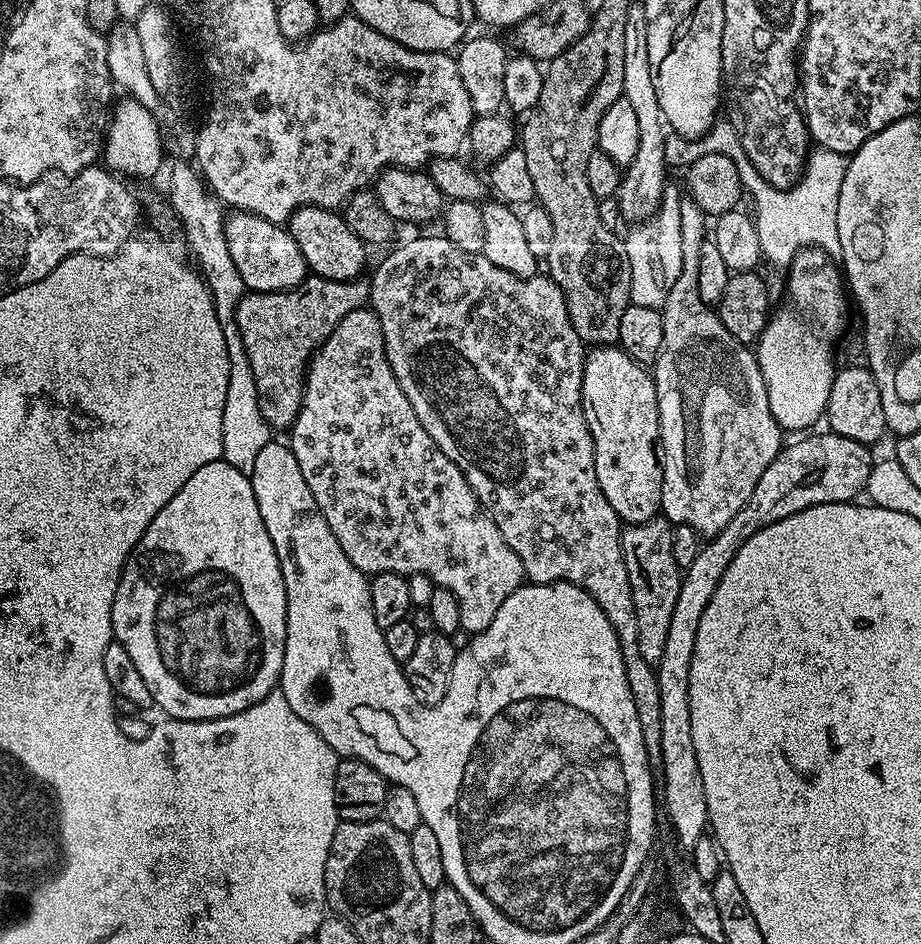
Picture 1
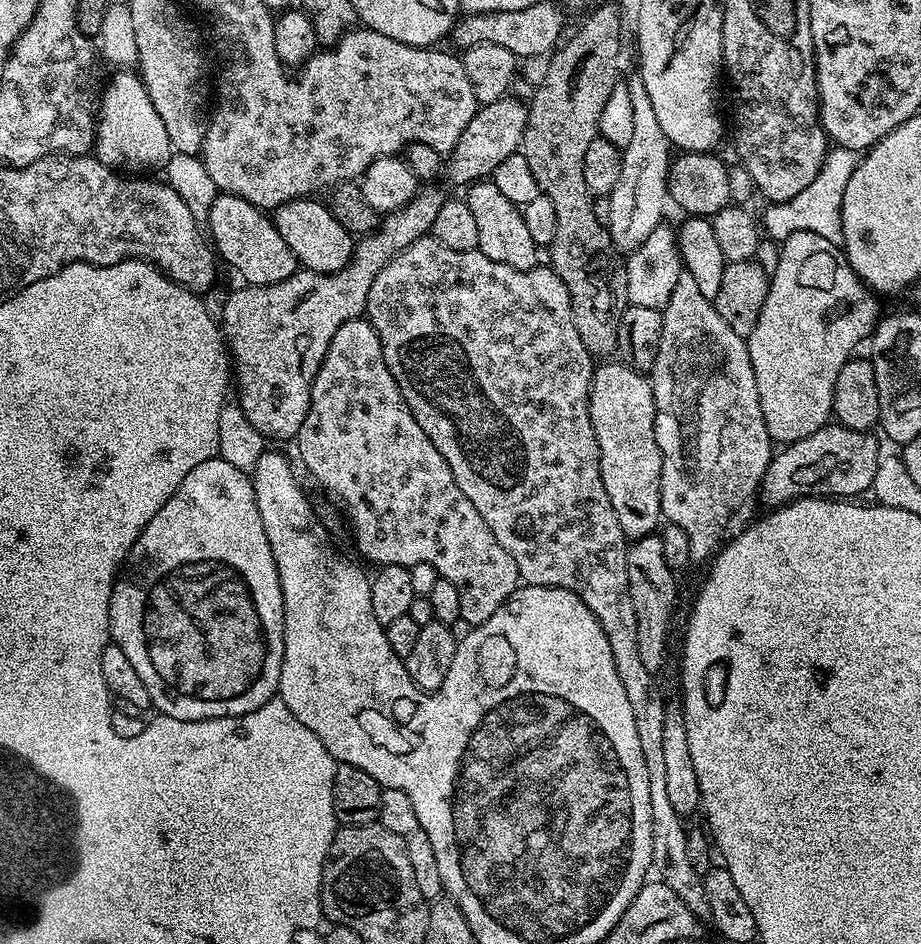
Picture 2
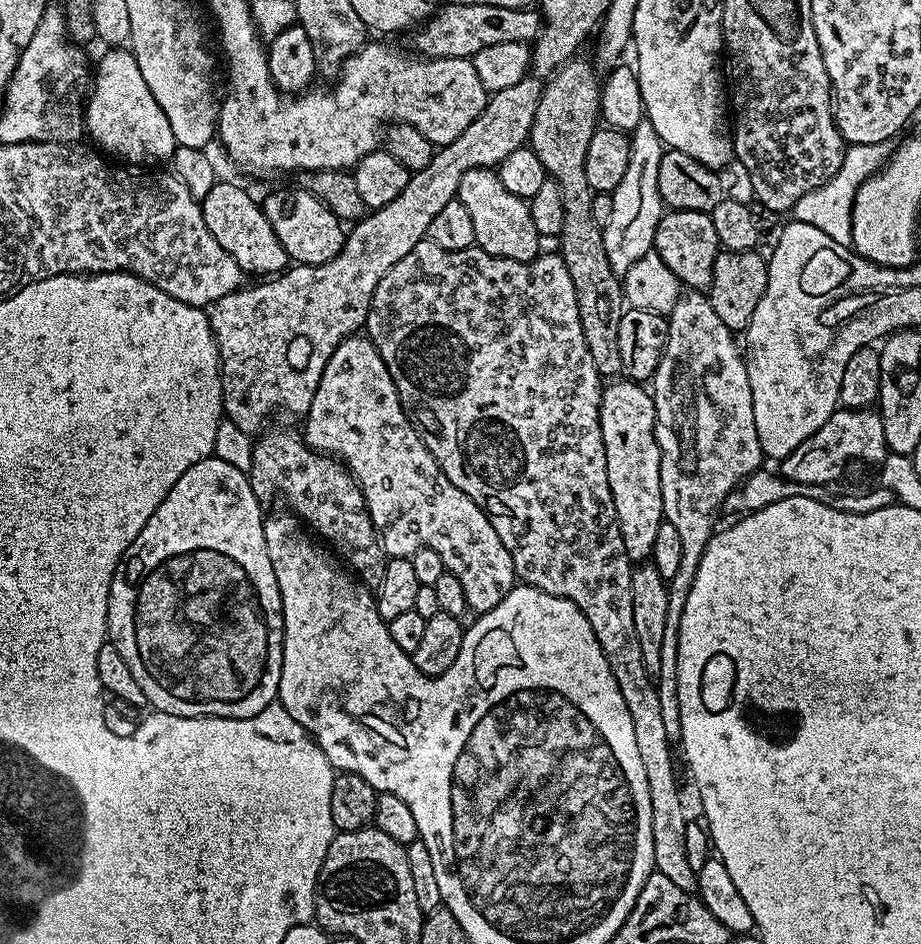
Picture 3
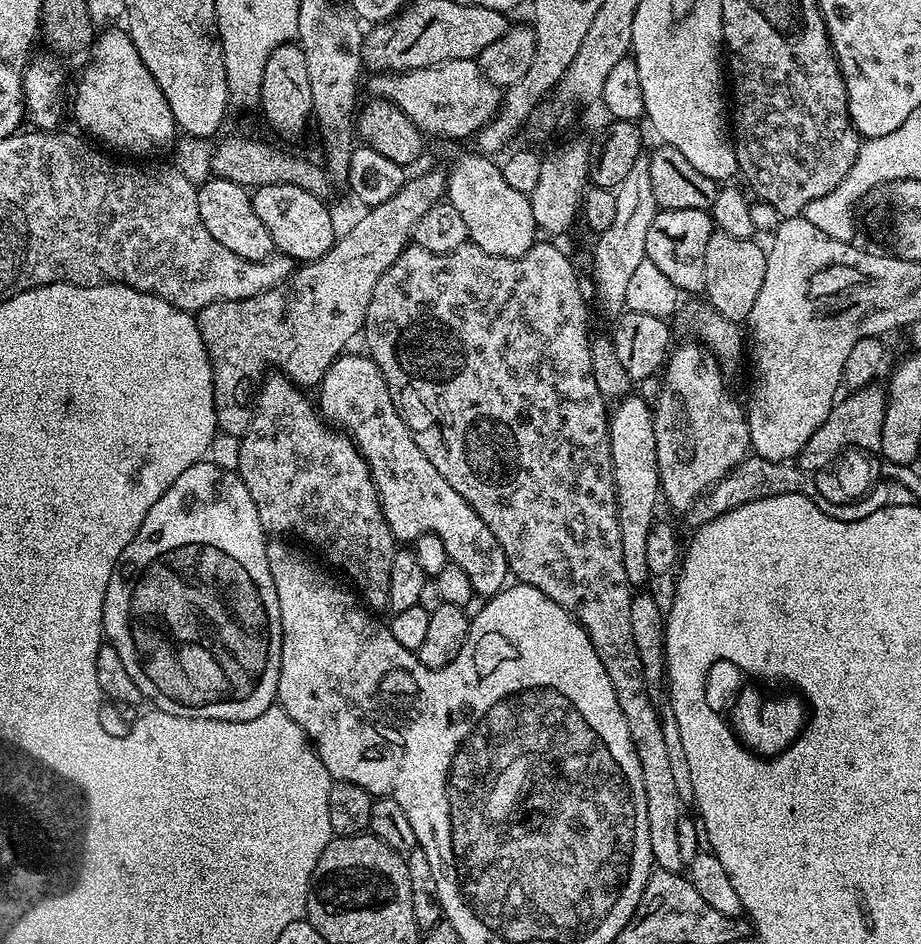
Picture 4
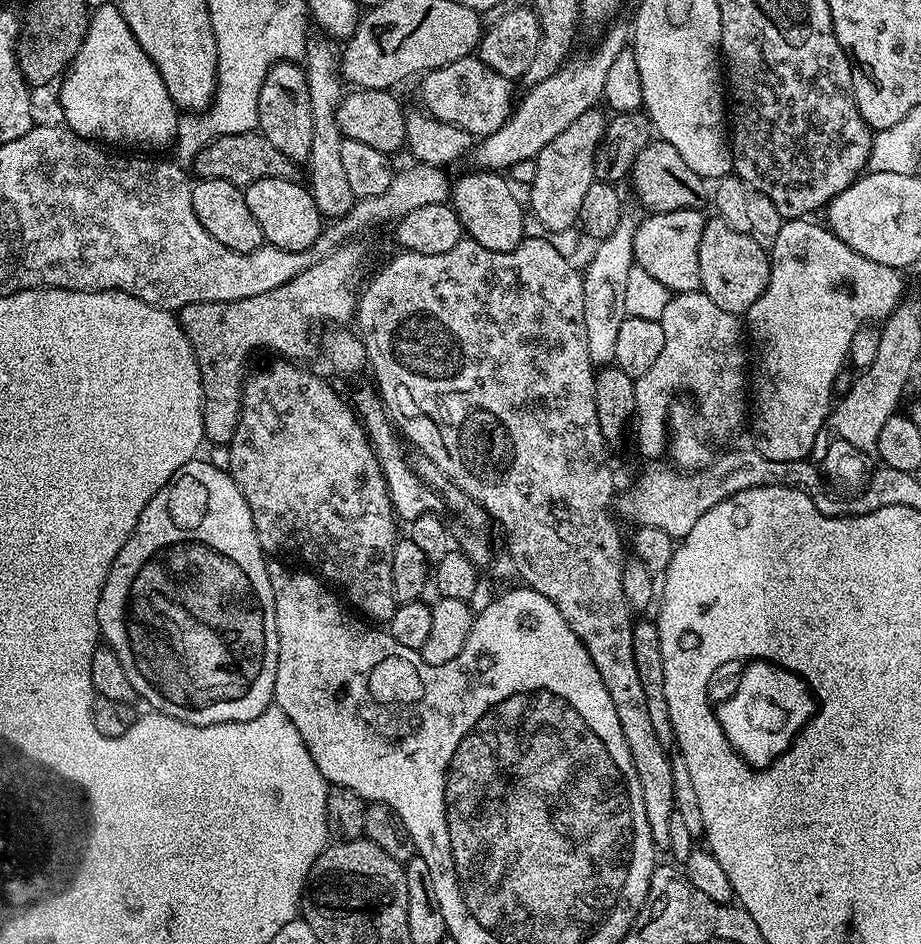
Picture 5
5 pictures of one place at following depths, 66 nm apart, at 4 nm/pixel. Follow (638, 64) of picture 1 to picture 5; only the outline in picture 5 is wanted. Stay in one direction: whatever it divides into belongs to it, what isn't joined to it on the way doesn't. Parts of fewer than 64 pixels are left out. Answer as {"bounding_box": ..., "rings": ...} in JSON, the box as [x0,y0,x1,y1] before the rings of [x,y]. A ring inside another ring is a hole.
{"bounding_box":[583,214,641,366],"rings":[[[625,214],[614,226],[614,234],[595,245],[592,257],[588,260],[588,269],[583,269],[584,313],[586,314],[586,346],[590,346],[590,358],[593,365],[608,366],[616,359],[614,346],[618,342],[618,330],[628,317],[626,310],[626,282],[630,279],[630,270],[634,267],[632,251],[634,234],[641,222],[639,215]]]}

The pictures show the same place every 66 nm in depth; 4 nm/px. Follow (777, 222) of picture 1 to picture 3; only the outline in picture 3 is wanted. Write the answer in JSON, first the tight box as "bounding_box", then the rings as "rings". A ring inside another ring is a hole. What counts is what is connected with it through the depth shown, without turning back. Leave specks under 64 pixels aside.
{"bounding_box":[791,144,894,245],"rings":[[[849,144],[844,153],[842,166],[838,166],[838,174],[830,178],[822,186],[810,190],[810,194],[802,194],[791,210],[791,215],[798,222],[810,222],[822,230],[822,234],[830,234],[834,242],[851,245],[852,242],[852,207],[854,198],[862,186],[893,155],[894,148],[887,144]]]}

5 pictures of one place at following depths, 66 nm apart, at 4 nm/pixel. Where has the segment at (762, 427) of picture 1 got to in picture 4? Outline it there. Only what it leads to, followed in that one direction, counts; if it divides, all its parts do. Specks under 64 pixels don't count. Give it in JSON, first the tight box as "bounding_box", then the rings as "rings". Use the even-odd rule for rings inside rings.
{"bounding_box":[652,343,750,514],"rings":[[[677,343],[671,349],[662,369],[664,384],[662,380],[652,418],[660,491],[666,504],[668,500],[669,506],[677,508],[681,514],[687,513],[698,497],[750,455],[745,405],[732,397],[720,361],[703,344],[691,343]]]}

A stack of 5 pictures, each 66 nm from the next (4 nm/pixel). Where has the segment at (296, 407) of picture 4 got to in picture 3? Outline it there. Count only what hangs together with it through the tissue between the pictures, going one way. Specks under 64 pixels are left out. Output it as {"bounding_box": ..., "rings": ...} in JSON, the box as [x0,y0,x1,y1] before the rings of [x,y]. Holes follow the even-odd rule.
{"bounding_box":[248,428,386,589],"rings":[[[271,428],[259,437],[261,440],[257,439],[253,443],[252,469],[248,471],[248,481],[252,483],[254,494],[260,499],[261,505],[268,506],[271,500],[281,496],[289,504],[285,505],[363,583],[376,589],[384,573],[386,557],[378,543],[376,527],[368,516],[364,496],[356,479],[337,457],[315,452],[299,431]]]}

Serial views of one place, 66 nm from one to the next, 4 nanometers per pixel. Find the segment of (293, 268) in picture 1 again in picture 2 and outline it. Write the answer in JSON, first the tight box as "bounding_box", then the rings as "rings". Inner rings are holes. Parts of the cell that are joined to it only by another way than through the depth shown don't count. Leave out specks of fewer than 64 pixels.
{"bounding_box":[206,192,298,285],"rings":[[[229,192],[217,194],[214,198],[214,206],[211,207],[211,212],[208,215],[206,226],[217,257],[223,263],[225,260],[244,279],[241,281],[245,285],[286,282],[286,278],[290,278],[298,271],[296,256],[290,250],[290,246],[286,246],[282,234],[278,234],[273,217],[267,211],[255,208],[250,202],[246,202],[246,198],[238,198]]]}

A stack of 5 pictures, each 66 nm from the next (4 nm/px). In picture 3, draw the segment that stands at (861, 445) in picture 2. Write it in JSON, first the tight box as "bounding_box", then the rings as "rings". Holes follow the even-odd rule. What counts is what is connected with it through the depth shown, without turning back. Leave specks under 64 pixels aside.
{"bounding_box":[778,407,890,486],"rings":[[[841,407],[798,450],[794,450],[785,460],[779,461],[778,471],[781,476],[793,480],[799,484],[815,486],[815,484],[828,484],[836,480],[848,464],[855,460],[861,460],[864,464],[879,466],[884,459],[890,455],[888,443],[886,442],[886,430],[882,430],[882,418],[879,411],[867,408],[845,408]]]}

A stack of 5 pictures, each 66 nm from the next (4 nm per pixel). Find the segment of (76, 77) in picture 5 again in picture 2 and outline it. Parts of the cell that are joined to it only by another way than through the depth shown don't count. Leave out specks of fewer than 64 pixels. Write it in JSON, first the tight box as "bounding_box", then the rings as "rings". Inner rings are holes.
{"bounding_box":[94,70,173,174],"rings":[[[116,70],[111,73],[112,81],[105,83],[100,98],[100,114],[96,117],[96,143],[94,155],[108,168],[123,170],[128,174],[156,174],[156,171],[167,169],[173,158],[170,137],[166,135],[166,126],[162,118],[158,118],[158,110],[154,110],[154,102],[150,102],[150,94],[143,80],[132,70]]]}

